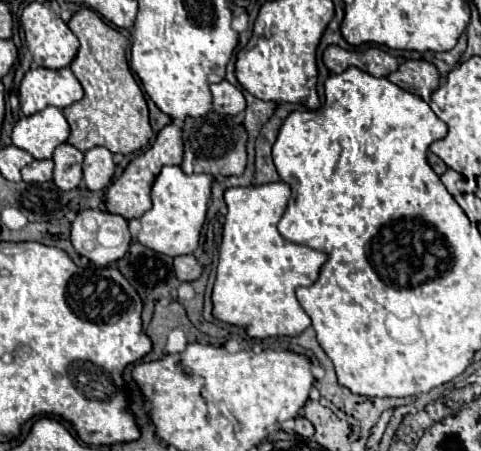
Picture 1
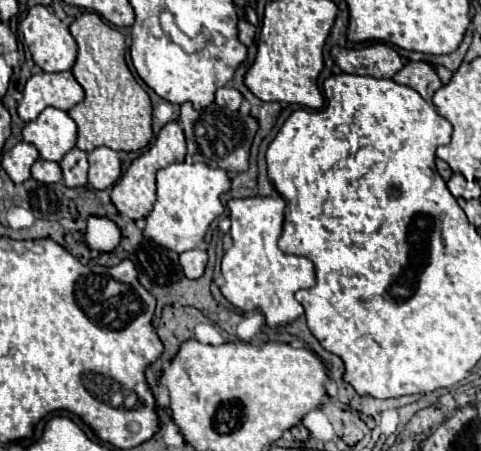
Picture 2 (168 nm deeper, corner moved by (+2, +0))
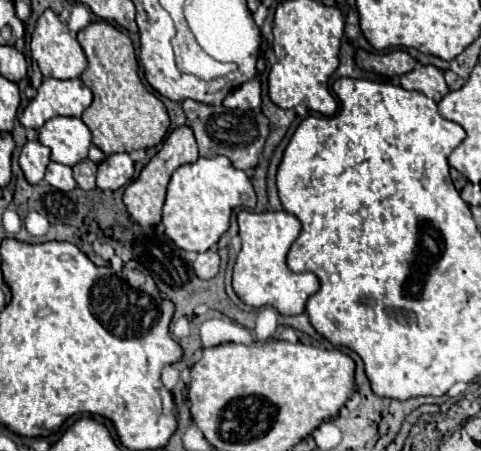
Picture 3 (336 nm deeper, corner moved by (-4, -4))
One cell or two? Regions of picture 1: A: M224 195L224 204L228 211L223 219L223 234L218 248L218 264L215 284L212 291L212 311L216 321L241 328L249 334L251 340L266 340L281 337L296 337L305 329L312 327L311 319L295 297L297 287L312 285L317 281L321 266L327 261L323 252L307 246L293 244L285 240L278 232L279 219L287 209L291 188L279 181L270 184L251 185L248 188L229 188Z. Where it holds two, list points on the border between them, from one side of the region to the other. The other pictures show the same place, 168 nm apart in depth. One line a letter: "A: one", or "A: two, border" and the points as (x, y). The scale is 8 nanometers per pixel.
A: one

